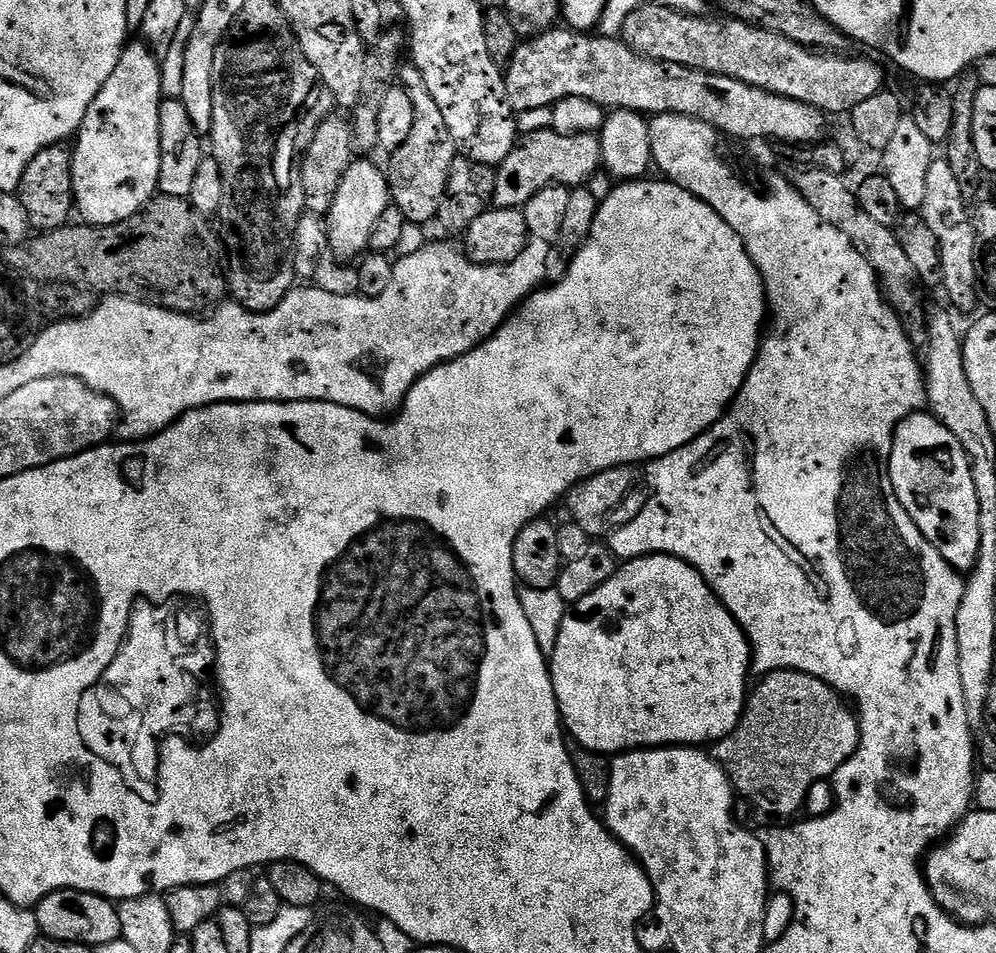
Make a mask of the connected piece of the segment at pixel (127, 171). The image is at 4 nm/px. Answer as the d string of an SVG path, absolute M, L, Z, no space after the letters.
M144 42L138 44L129 43L124 52L118 58L118 66L114 66L114 74L106 78L102 90L94 98L90 110L86 110L86 118L82 122L79 132L74 137L76 148L71 149L72 154L72 202L75 211L80 212L79 219L85 224L91 224L94 228L105 228L111 224L122 222L130 218L139 208L144 207L153 196L157 195L160 186L160 131L158 130L158 114L160 113L160 102L162 99L160 90L161 61L152 52L151 48Z

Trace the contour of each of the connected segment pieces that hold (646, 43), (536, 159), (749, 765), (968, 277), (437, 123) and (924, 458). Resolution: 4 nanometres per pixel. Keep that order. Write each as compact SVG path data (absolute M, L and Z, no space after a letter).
M646 2L623 17L622 39L639 56L729 76L755 88L809 104L825 114L851 113L858 102L878 94L885 87L883 74L864 56L817 52L755 23L723 19L711 20L708 14L689 14L658 2Z
M551 130L540 131L525 135L510 150L510 154L496 168L496 181L491 203L498 208L523 209L524 204L538 192L550 184L563 184L565 186L584 186L588 179L597 171L601 171L600 163L600 137L590 132L575 132L574 134L562 134Z
M782 670L769 672L761 680L764 681L757 688L755 685L745 699L744 713L740 715L735 730L726 738L715 741L714 758L724 768L735 795L739 799L741 796L762 819L768 820L764 822L784 822L792 818L787 816L803 809L806 794L814 782L835 776L838 769L856 753L860 744L860 721L845 697L810 674Z
M933 159L926 174L926 198L918 211L924 217L926 226L934 230L934 238L938 238L938 250L942 254L940 284L956 308L968 308L978 300L976 235L972 229L970 208L964 205L964 192L965 185L960 184L958 178L954 178L954 170L950 170L947 160Z
M415 66L401 71L399 83L408 89L414 106L414 126L410 130L410 138L402 142L397 152L391 153L389 164L386 164L388 190L394 207L402 213L405 221L424 224L436 220L440 209L440 199L448 185L450 166L458 155L458 149L446 130L446 122L442 122L442 110L438 110L438 102L426 90L422 74Z
M927 411L911 412L896 424L888 469L894 494L898 494L898 502L902 502L914 526L922 530L950 567L970 570L976 564L980 545L980 507L972 464L958 438Z

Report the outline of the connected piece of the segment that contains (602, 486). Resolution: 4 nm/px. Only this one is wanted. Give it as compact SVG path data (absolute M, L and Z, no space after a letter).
M627 464L594 474L568 491L566 505L571 523L582 526L589 538L607 538L630 522L646 506L650 485L643 467Z

